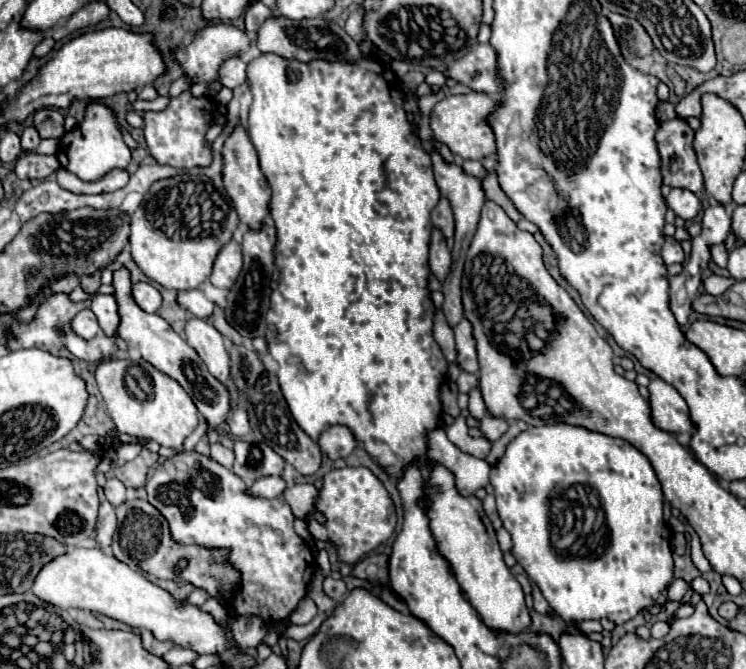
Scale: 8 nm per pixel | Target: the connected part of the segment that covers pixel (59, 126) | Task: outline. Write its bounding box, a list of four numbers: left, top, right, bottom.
[33,108,65,138]

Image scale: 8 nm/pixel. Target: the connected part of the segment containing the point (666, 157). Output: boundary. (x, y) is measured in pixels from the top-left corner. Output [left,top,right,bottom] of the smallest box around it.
[655,118,703,192]

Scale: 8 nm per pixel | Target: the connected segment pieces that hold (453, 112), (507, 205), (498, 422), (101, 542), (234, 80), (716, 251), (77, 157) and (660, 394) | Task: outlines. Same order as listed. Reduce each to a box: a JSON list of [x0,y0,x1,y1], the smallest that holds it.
[[429,92,495,160],[481,174,521,222],[481,414,509,442],[97,500,117,548],[219,58,247,88],[711,242,727,268],[57,104,131,182],[649,378,695,434]]

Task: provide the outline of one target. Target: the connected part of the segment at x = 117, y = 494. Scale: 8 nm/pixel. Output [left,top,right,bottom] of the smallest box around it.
[103,478,129,506]

